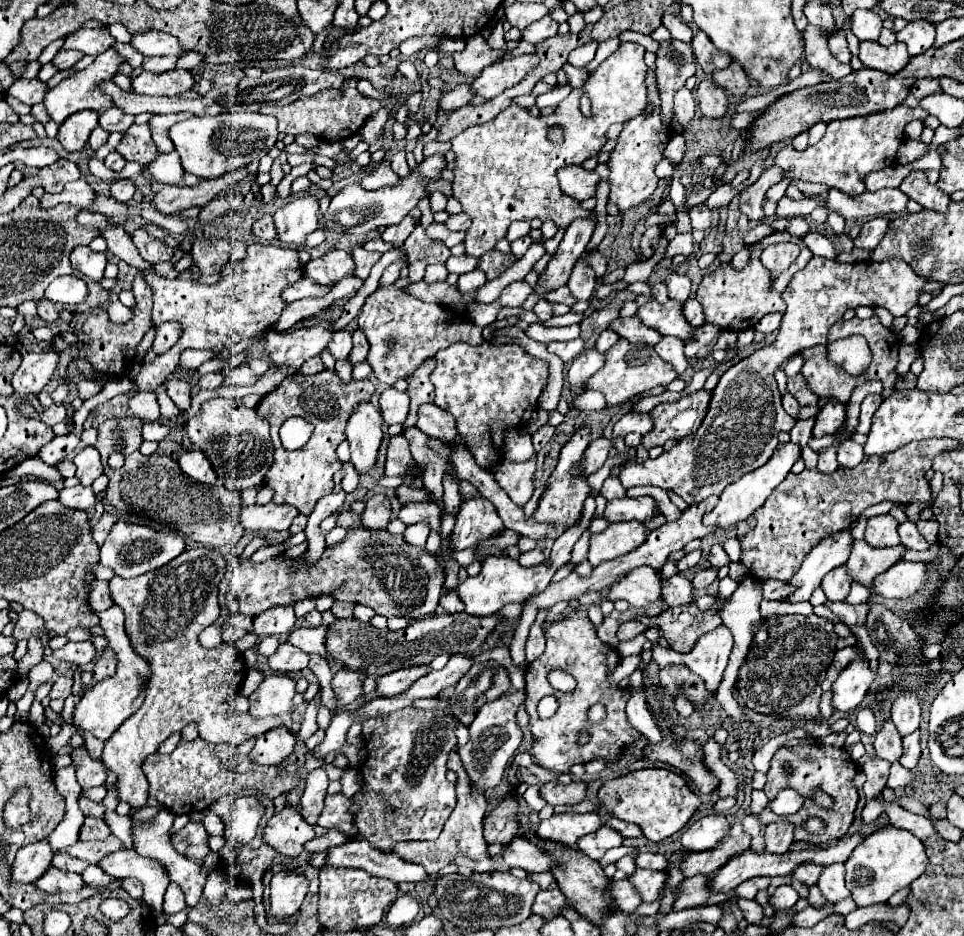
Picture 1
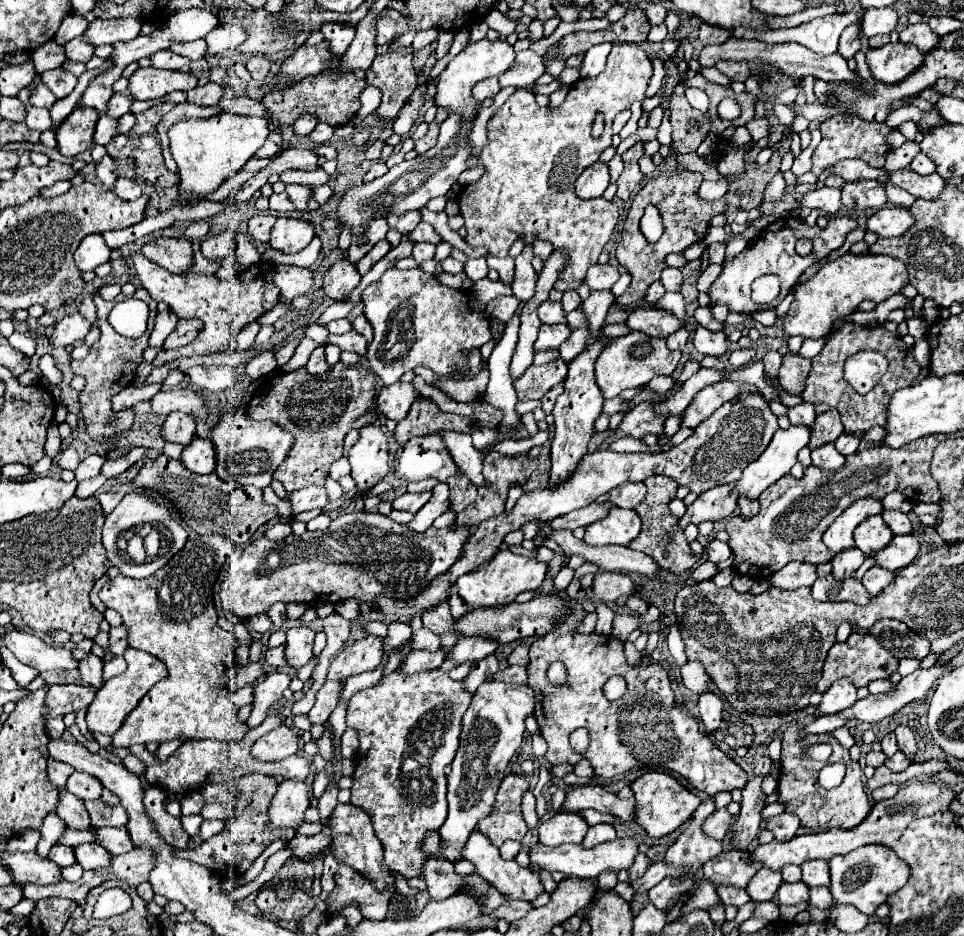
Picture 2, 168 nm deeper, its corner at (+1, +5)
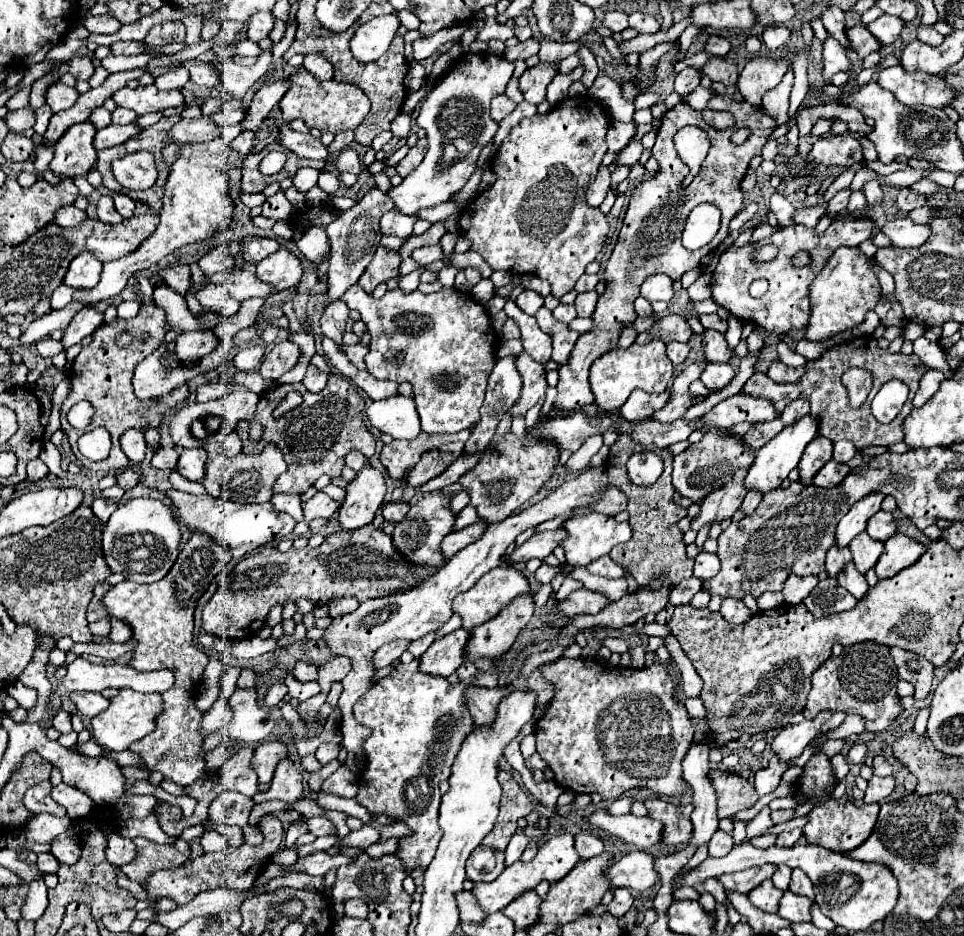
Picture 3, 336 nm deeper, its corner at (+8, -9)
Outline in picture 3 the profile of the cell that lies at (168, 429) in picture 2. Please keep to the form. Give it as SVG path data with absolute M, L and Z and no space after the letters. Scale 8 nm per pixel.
M162 446L154 452L154 458L152 458L152 466L154 468L164 468L164 470L172 470L178 462L178 456L180 456L180 450L176 450L174 446Z

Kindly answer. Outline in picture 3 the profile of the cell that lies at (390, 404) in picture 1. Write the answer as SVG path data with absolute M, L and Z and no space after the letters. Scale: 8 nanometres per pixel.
M402 394L372 402L366 414L374 428L390 434L392 438L412 440L420 434L420 418L414 400Z

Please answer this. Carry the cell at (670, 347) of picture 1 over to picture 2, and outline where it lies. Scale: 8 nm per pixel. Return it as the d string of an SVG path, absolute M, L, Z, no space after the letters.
M685 328L677 330L675 334L671 334L671 336L667 338L667 346L669 346L669 350L683 350L687 338L689 338L689 332L687 332Z

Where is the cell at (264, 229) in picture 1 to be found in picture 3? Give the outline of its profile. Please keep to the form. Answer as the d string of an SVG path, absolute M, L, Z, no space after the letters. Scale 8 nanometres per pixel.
M248 236L242 240L242 256L246 262L258 264L266 256L270 256L280 244L272 238L260 238L260 236Z

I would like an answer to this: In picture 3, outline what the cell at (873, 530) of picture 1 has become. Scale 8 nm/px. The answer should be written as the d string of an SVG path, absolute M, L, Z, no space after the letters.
M862 532L862 534L858 534L858 538L854 538L854 542L850 542L848 548L852 552L852 560L854 560L856 570L864 574L866 570L870 570L878 562L878 558L884 550L884 544L878 540L872 540L866 532Z

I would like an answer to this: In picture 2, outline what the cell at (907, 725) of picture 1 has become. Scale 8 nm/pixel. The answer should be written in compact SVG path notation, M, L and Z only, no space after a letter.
M898 726L895 731L897 736L897 746L899 746L899 752L903 752L911 762L913 762L913 756L917 752L917 744L915 744L915 735L908 726Z

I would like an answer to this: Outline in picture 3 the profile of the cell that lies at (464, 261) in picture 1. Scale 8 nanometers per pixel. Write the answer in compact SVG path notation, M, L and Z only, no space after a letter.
M508 300L508 302L506 302L504 312L518 322L520 332L522 332L524 352L530 354L536 362L546 362L546 360L550 360L550 356L552 356L552 354L550 354L550 350L552 350L552 346L550 346L552 338L538 328L536 318L526 316L526 314L516 306L514 300Z

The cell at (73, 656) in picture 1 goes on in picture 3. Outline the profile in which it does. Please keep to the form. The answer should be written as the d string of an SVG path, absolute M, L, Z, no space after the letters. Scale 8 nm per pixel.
M70 692L70 700L88 718L94 718L94 714L100 714L108 706L108 700L98 692Z

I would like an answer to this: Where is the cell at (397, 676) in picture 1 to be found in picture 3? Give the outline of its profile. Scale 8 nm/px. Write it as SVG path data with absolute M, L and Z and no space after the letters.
M456 630L430 644L430 648L418 658L418 670L432 676L450 676L462 664L462 646L466 644L468 630Z

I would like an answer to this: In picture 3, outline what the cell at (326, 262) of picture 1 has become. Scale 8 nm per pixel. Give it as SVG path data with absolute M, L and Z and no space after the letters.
M334 300L330 302L320 318L320 326L322 326L322 334L332 338L338 346L342 346L342 332L348 320L348 306L344 300Z

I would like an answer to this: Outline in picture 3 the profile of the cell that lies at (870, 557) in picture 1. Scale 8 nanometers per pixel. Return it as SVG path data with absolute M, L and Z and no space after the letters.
M896 534L894 538L888 538L884 542L884 552L874 566L876 576L880 580L882 578L892 578L900 570L912 566L922 554L924 554L924 548L916 540L912 540L904 534Z

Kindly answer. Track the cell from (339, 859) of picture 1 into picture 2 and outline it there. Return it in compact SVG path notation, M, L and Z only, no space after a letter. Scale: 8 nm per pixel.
M431 858L427 862L427 868L423 870L423 878L427 882L427 890L433 900L445 900L457 894L467 884L463 876L455 874L453 864L441 862L437 858Z

